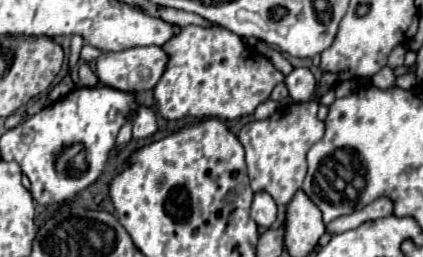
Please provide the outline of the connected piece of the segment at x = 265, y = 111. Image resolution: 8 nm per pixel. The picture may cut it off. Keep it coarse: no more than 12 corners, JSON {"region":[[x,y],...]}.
{"region":[[266,100],[256,108],[254,118],[268,118],[278,104],[274,100]]}

